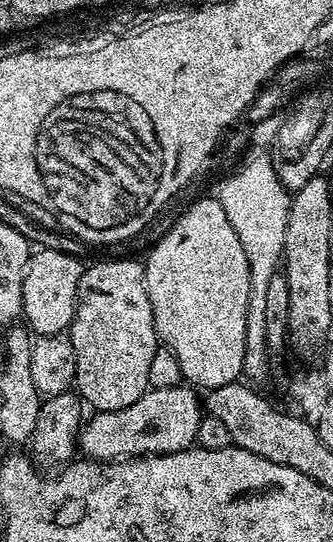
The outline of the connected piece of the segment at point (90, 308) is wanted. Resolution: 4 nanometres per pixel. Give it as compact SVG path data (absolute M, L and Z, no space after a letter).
M117 258L114 262L97 262L94 266L86 265L81 272L79 288L77 289L77 311L73 317L73 322L69 325L67 337L74 346L75 360L77 361L76 393L80 395L88 405L90 402L90 404L94 406L92 408L94 411L122 410L131 404L135 404L135 400L139 400L139 396L143 396L146 390L150 389L149 377L151 376L151 359L155 357L155 352L159 345L155 320L151 312L151 300L147 296L144 265L142 265L140 261L132 262L129 258Z

